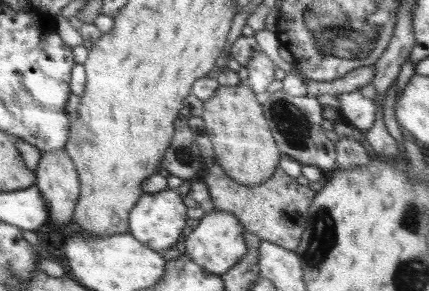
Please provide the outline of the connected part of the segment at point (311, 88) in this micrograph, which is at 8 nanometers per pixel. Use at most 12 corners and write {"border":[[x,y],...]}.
{"border":[[374,65],[355,68],[336,80],[315,81],[301,73],[306,96],[360,90],[374,77]]}

